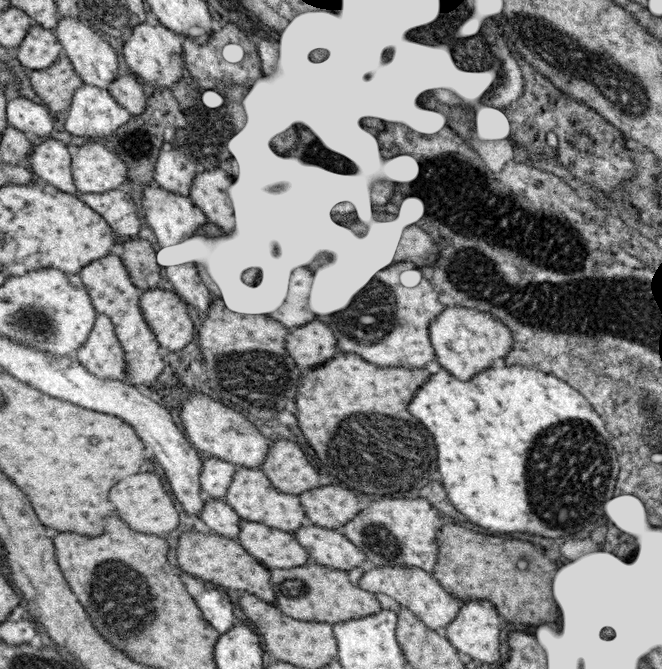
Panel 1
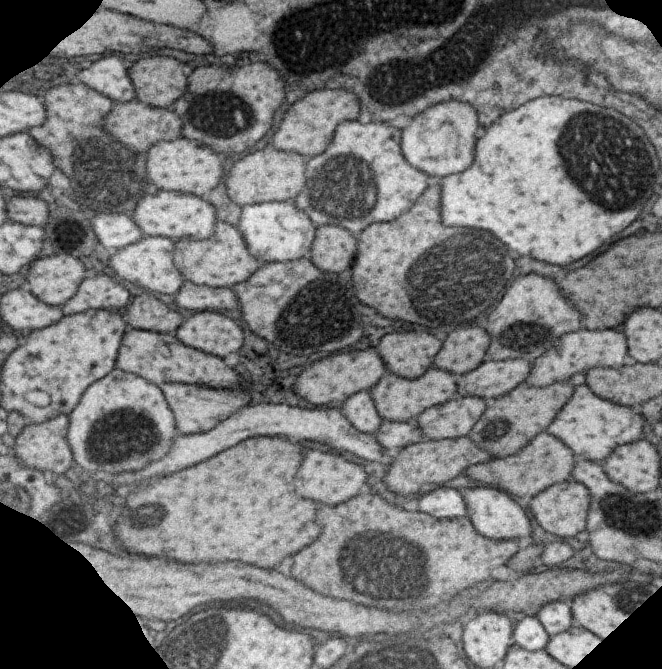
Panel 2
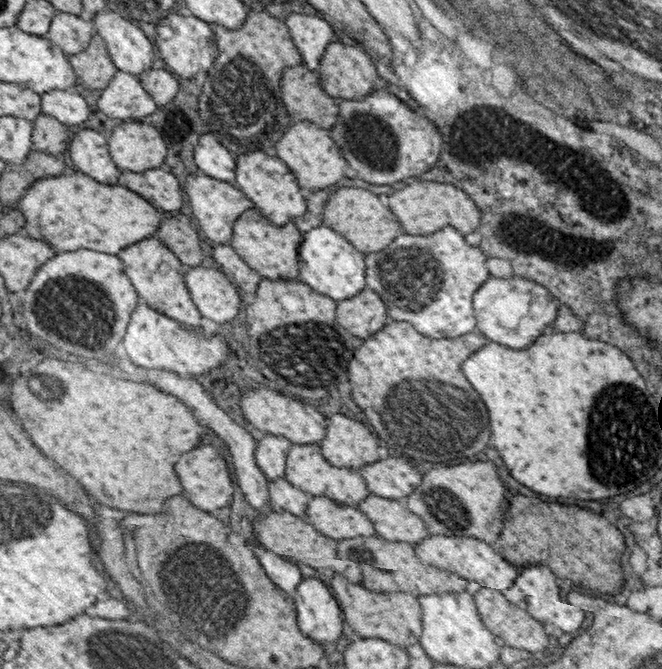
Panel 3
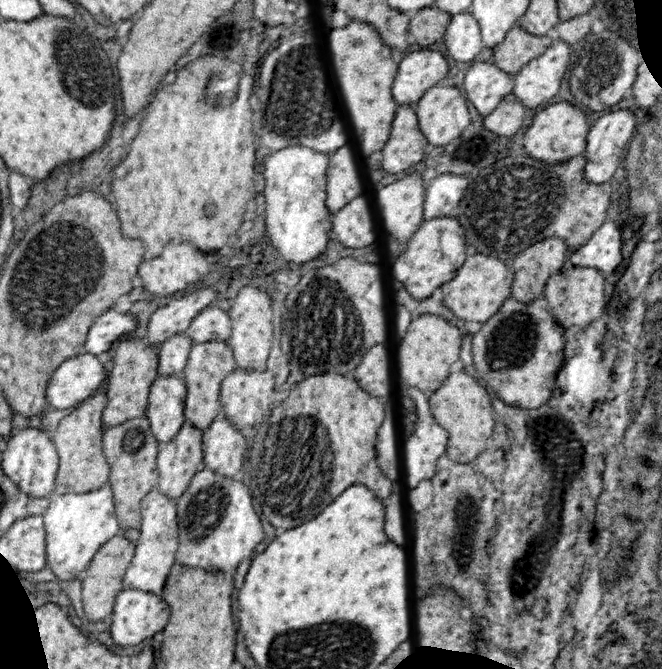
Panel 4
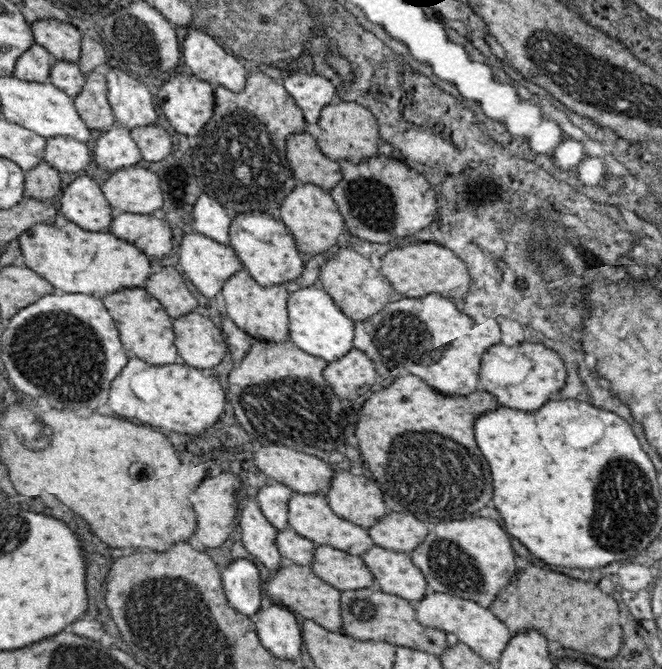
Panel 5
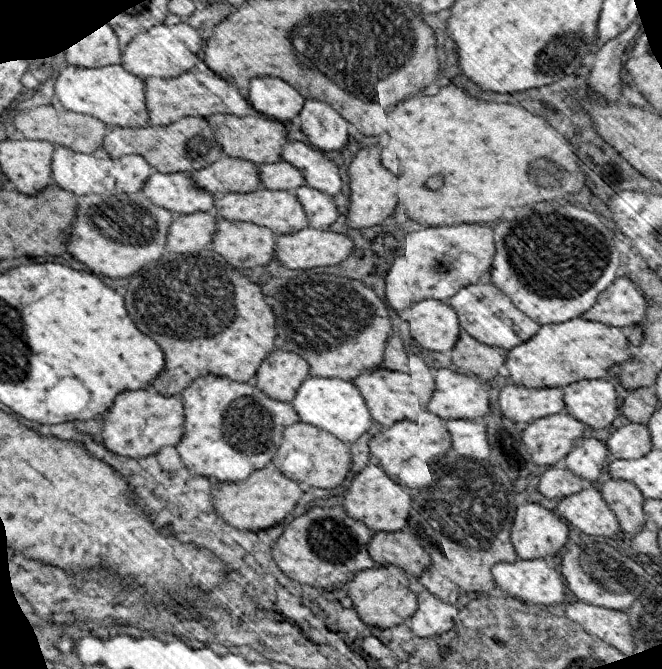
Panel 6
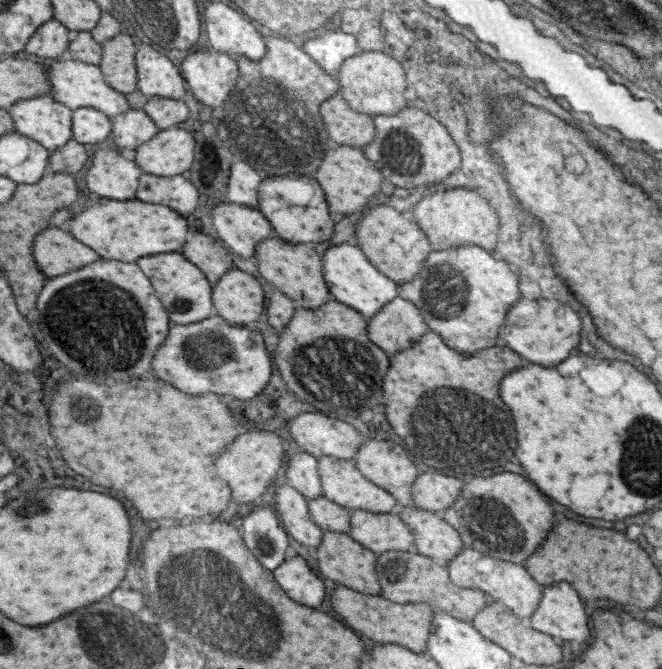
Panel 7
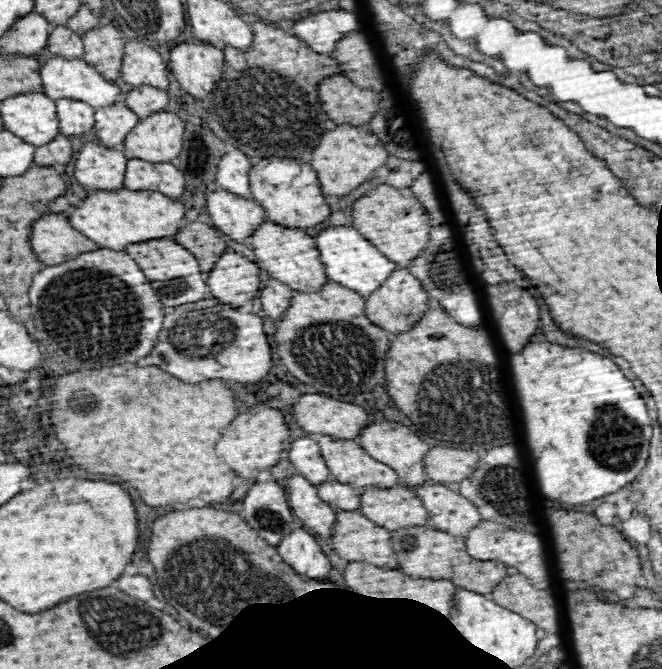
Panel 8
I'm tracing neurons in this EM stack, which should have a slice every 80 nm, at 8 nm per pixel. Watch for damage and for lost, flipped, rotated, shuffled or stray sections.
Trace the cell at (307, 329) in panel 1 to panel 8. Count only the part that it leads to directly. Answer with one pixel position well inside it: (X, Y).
(398, 304)

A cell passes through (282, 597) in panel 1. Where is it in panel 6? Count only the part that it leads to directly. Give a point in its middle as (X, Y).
(188, 144)

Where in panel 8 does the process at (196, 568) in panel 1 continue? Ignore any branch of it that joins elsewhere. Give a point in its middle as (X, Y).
(356, 539)

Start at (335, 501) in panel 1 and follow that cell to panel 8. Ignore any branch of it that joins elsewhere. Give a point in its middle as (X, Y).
(446, 465)

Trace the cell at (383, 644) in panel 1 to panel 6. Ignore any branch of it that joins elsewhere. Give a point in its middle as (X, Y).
(114, 96)

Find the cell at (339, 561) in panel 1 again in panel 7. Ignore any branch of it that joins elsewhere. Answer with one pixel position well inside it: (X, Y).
(431, 536)

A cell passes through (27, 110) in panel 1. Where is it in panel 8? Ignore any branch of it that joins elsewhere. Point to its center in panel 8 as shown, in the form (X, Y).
(74, 118)

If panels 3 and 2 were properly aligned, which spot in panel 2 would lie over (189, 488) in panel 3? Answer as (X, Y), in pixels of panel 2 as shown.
(328, 491)

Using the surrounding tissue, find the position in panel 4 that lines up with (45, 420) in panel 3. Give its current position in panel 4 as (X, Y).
(189, 90)

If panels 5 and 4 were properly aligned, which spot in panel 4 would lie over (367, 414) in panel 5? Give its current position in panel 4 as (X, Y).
(330, 387)

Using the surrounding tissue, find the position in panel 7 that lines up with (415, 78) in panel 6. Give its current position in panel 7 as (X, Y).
(167, 536)

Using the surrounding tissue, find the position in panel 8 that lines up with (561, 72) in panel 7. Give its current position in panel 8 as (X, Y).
(518, 50)

